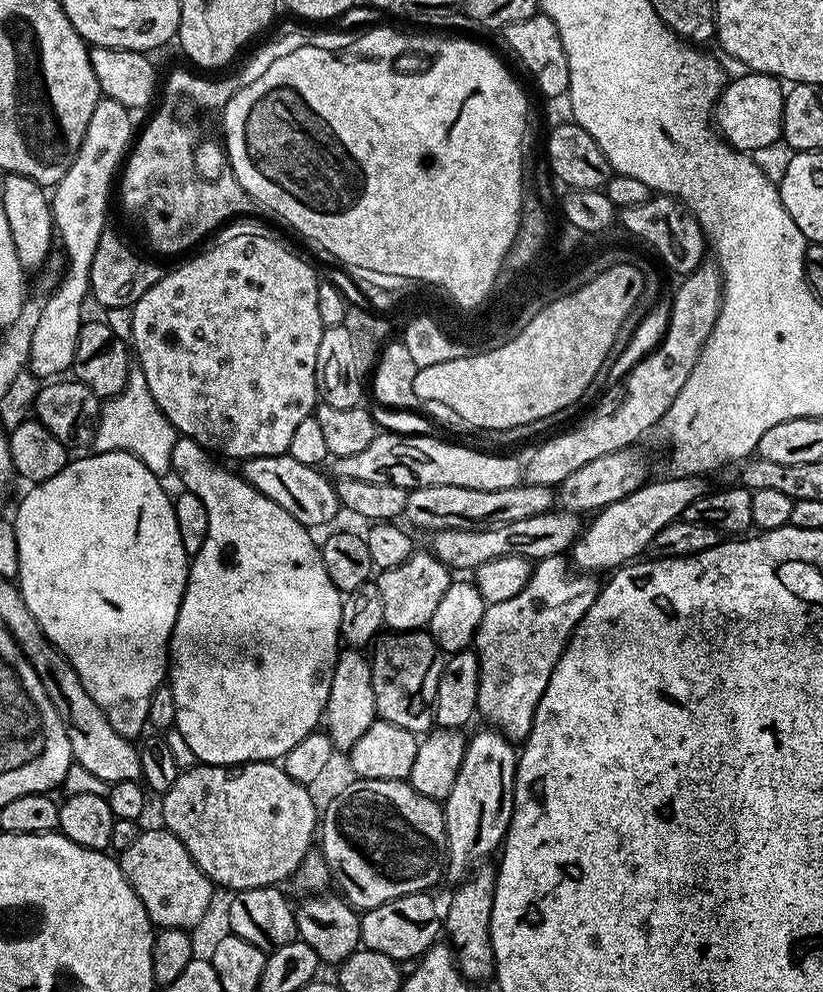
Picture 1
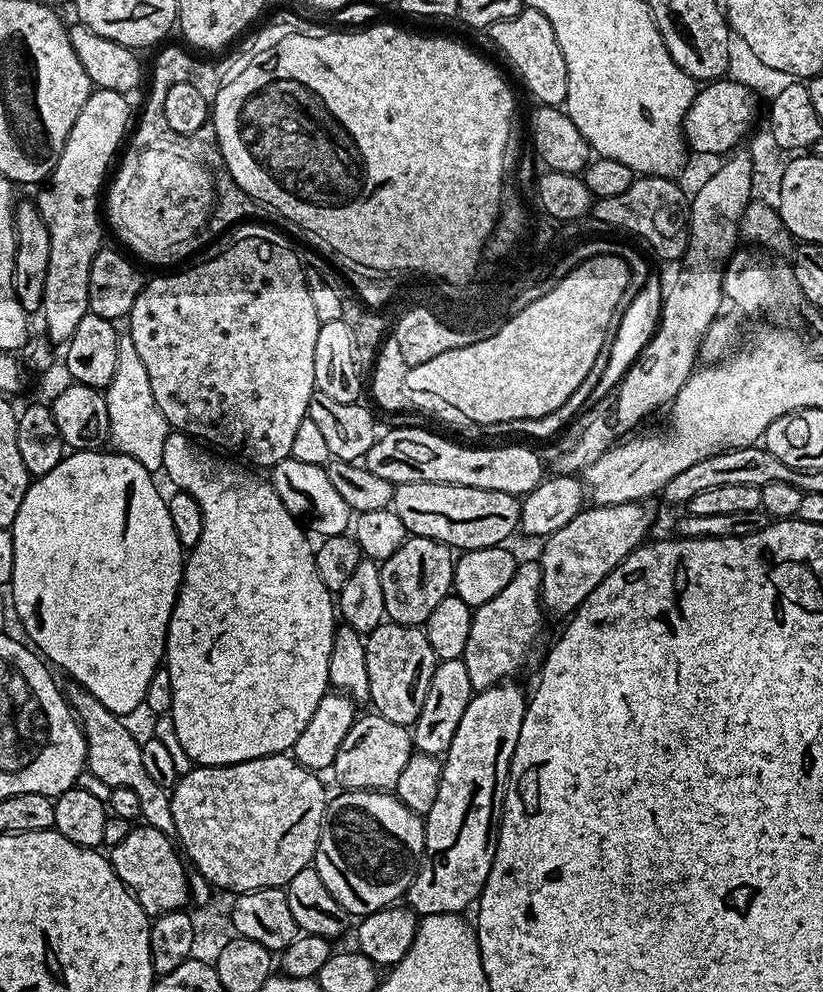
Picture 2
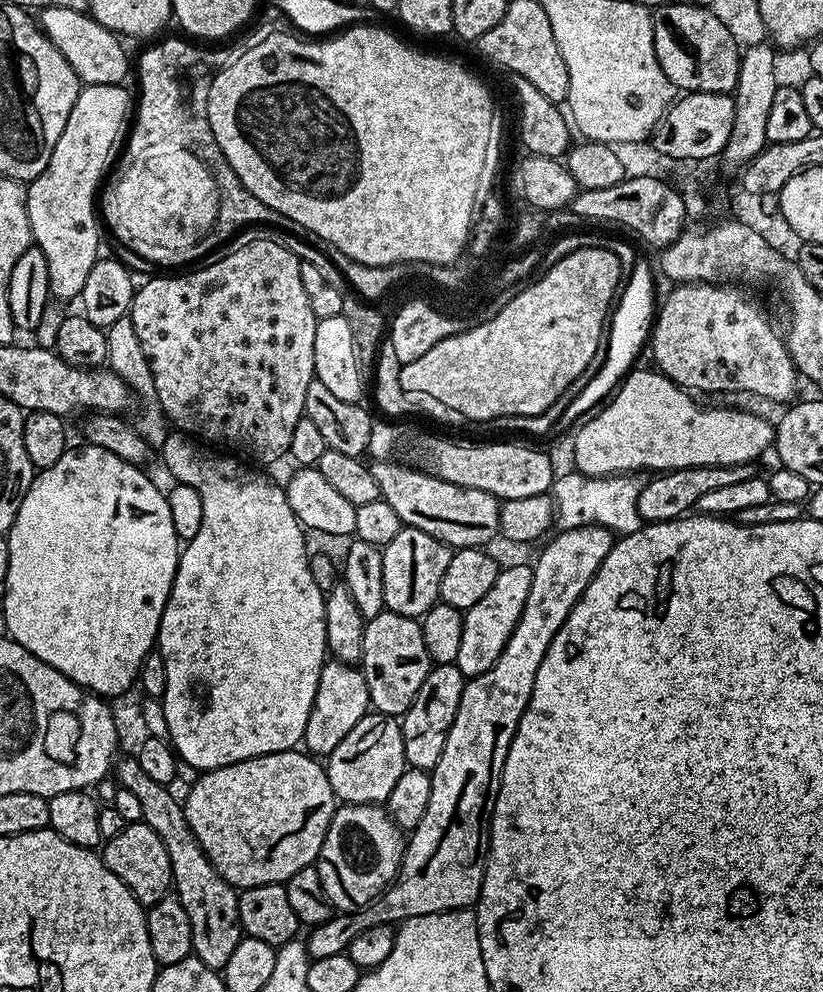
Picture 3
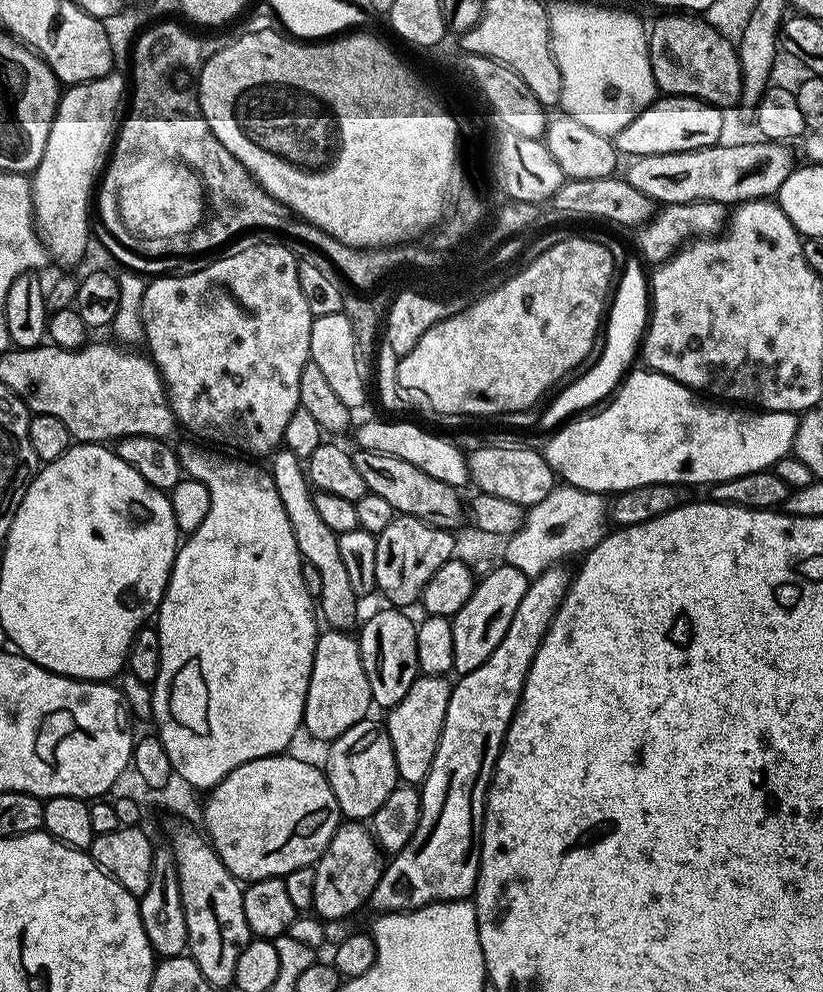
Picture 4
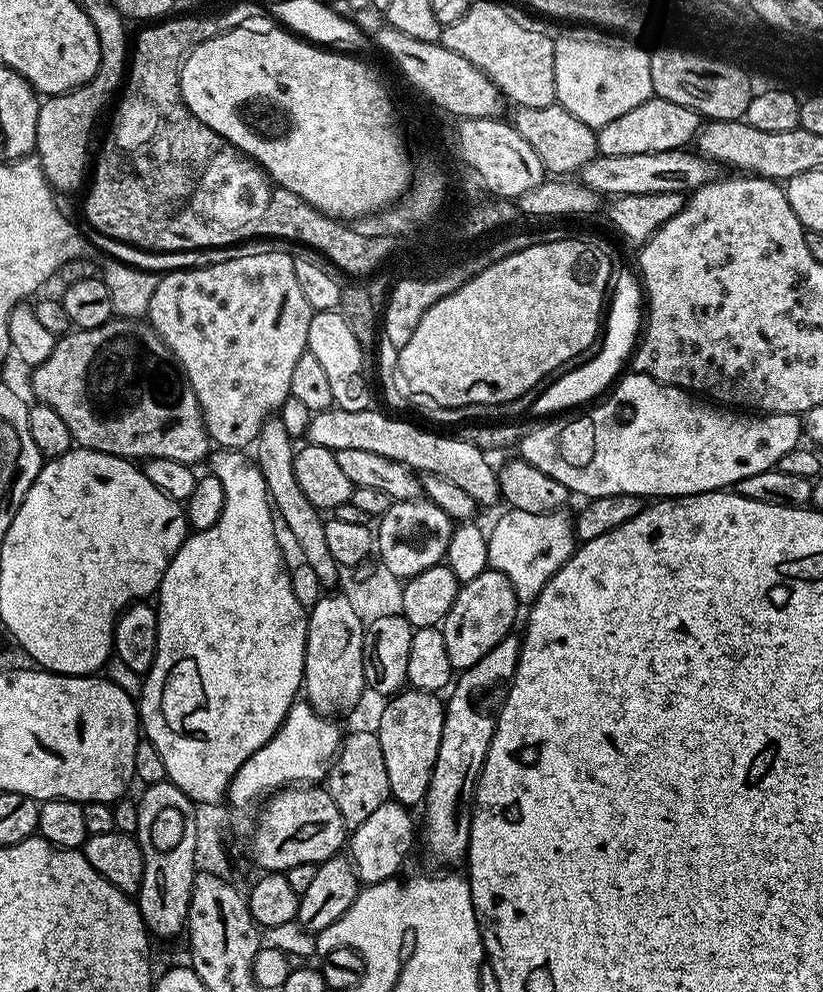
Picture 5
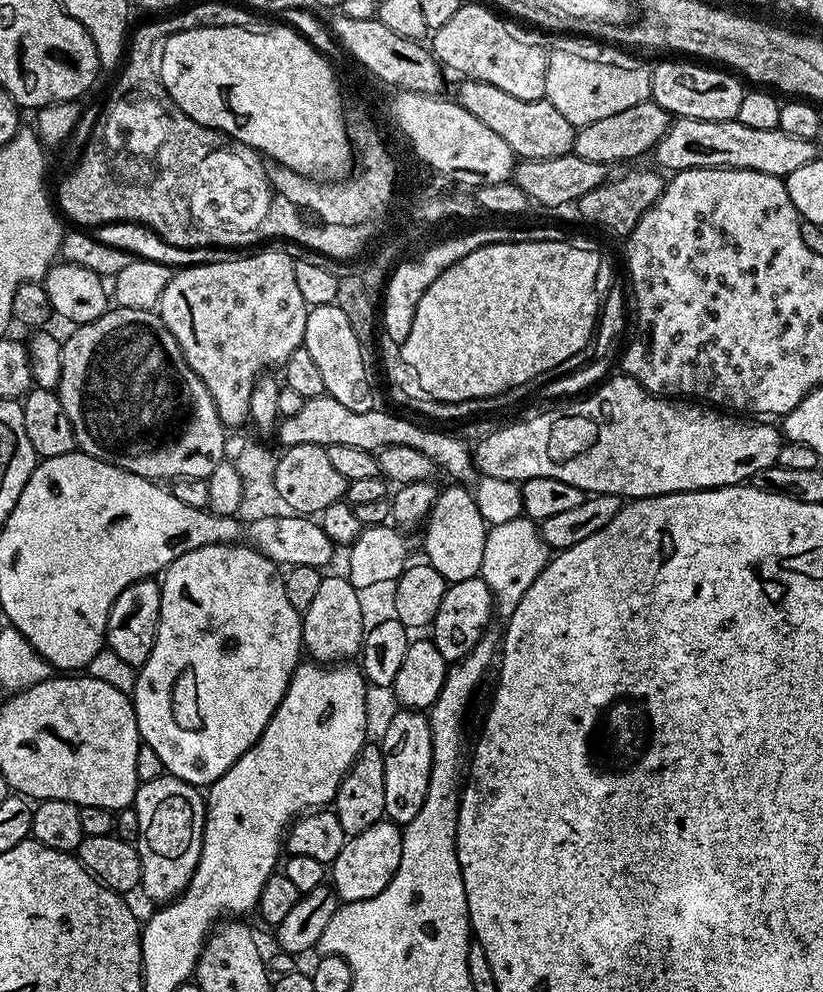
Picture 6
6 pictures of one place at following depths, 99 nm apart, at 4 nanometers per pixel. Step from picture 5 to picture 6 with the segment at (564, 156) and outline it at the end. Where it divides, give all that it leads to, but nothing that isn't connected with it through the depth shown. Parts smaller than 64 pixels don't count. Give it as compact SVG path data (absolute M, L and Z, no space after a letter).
M481 80L459 81L460 89L454 93L455 99L478 122L490 126L494 134L506 141L506 146L516 153L517 157L525 160L545 160L546 158L558 158L567 156L576 147L577 125L566 122L566 117L547 98L543 100L523 100L514 98L514 94L506 94L506 90L498 90L498 86L490 86Z

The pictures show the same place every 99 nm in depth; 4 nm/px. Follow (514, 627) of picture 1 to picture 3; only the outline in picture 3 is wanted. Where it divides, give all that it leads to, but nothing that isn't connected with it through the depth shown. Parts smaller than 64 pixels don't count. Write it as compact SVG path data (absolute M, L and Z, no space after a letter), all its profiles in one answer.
M528 564L501 567L498 578L494 578L494 586L490 586L490 591L483 598L478 598L474 606L466 609L462 626L462 643L458 645L458 658L455 662L464 677L471 678L482 674L490 670L494 662L498 662L514 626L520 620L522 606L526 606L526 594L530 591L531 578L532 568Z

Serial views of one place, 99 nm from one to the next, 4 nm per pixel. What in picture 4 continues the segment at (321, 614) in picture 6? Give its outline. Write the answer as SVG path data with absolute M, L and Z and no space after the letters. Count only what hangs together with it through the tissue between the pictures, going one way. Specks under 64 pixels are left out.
M328 628L316 637L312 673L308 679L304 703L303 731L316 740L337 740L350 726L362 722L373 707L370 682L362 666L360 641L351 631Z

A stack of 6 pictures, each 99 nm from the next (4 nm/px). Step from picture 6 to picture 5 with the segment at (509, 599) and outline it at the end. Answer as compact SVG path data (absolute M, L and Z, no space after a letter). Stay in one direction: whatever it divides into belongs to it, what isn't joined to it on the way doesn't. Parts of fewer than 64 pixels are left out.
M508 508L496 520L492 532L487 533L488 563L491 571L506 574L514 586L517 601L531 602L550 582L550 578L571 558L578 547L576 529L567 511L529 514L527 510Z

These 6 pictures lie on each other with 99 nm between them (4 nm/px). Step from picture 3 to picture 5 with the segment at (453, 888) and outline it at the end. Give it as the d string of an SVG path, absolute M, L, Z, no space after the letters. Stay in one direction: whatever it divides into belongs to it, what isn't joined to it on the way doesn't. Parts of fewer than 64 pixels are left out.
M519 635L505 636L494 650L474 662L474 666L463 669L447 693L442 742L438 746L438 758L422 805L422 844L424 840L425 850L440 864L456 864L459 860L461 863L468 855L476 783L480 780L486 754L492 745L500 705L504 703L516 673L520 642Z

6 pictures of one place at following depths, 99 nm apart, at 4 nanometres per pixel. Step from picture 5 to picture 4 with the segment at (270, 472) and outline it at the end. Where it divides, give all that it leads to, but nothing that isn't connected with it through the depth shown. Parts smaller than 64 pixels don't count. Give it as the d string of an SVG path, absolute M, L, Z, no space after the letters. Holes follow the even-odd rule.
M280 448L271 457L270 471L278 496L286 509L286 516L294 531L295 542L298 544L301 557L310 565L317 567L321 575L322 594L318 597L318 612L323 623L328 628L352 630L357 627L356 603L358 597L352 589L348 571L342 561L338 549L338 534L334 533L326 522L319 517L318 510L314 507L313 491L308 483L307 473L301 459L292 451ZM273 459L273 460L272 460Z

